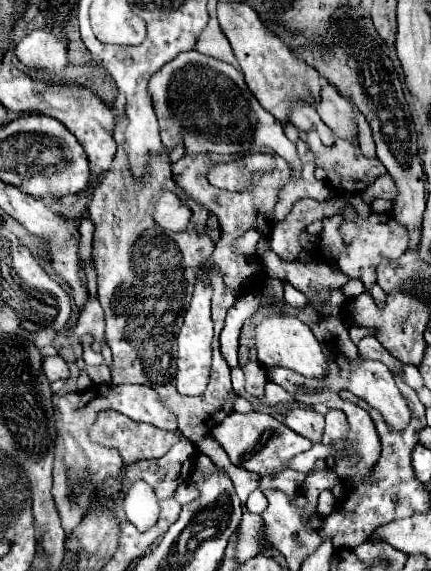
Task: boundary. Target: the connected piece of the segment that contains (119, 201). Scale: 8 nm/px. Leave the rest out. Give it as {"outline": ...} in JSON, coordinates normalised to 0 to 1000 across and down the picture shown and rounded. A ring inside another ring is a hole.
{"outline":[[[362,271],[357,285],[348,285],[348,299],[329,320],[311,320],[297,296],[251,299],[232,327],[218,335],[204,363],[204,384],[218,391],[213,457],[227,489],[227,524],[246,559],[246,601],[260,611],[260,674],[325,671],[357,678],[371,688],[371,699],[408,723],[413,758],[450,779],[543,720],[548,699],[548,688],[538,685],[536,646],[515,625],[508,601],[524,548],[543,534],[543,513],[522,503],[506,468],[485,473],[497,506],[490,527],[497,594],[487,669],[478,685],[459,695],[427,695],[404,678],[404,601],[418,562],[450,506],[450,485],[464,478],[464,457],[478,457],[497,440],[497,426],[473,412],[455,412],[450,405],[459,384],[473,391],[478,380],[478,366],[459,363],[459,356],[450,356],[436,342],[422,342],[422,331],[408,327],[394,285],[371,271]],[[371,335],[418,338],[418,345],[427,345],[422,352],[436,356],[436,366],[450,377],[432,405],[394,412],[334,412],[334,405],[362,401],[353,373]]]}

